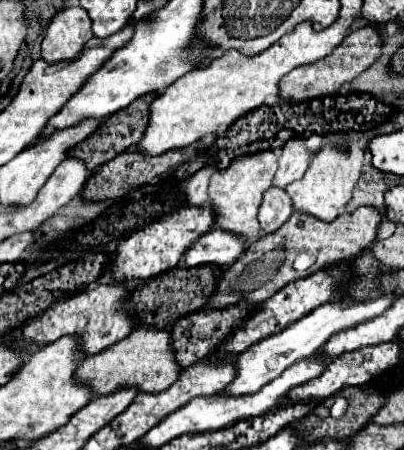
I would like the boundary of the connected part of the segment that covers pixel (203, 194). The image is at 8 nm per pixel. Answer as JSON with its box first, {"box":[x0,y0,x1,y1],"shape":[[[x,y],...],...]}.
{"box":[184,165,216,207],"shape":[[[206,165],[206,167],[200,169],[194,177],[188,179],[184,193],[186,193],[186,201],[188,201],[190,207],[210,205],[210,203],[208,203],[208,179],[212,177],[214,171],[216,171],[216,167]]]}

